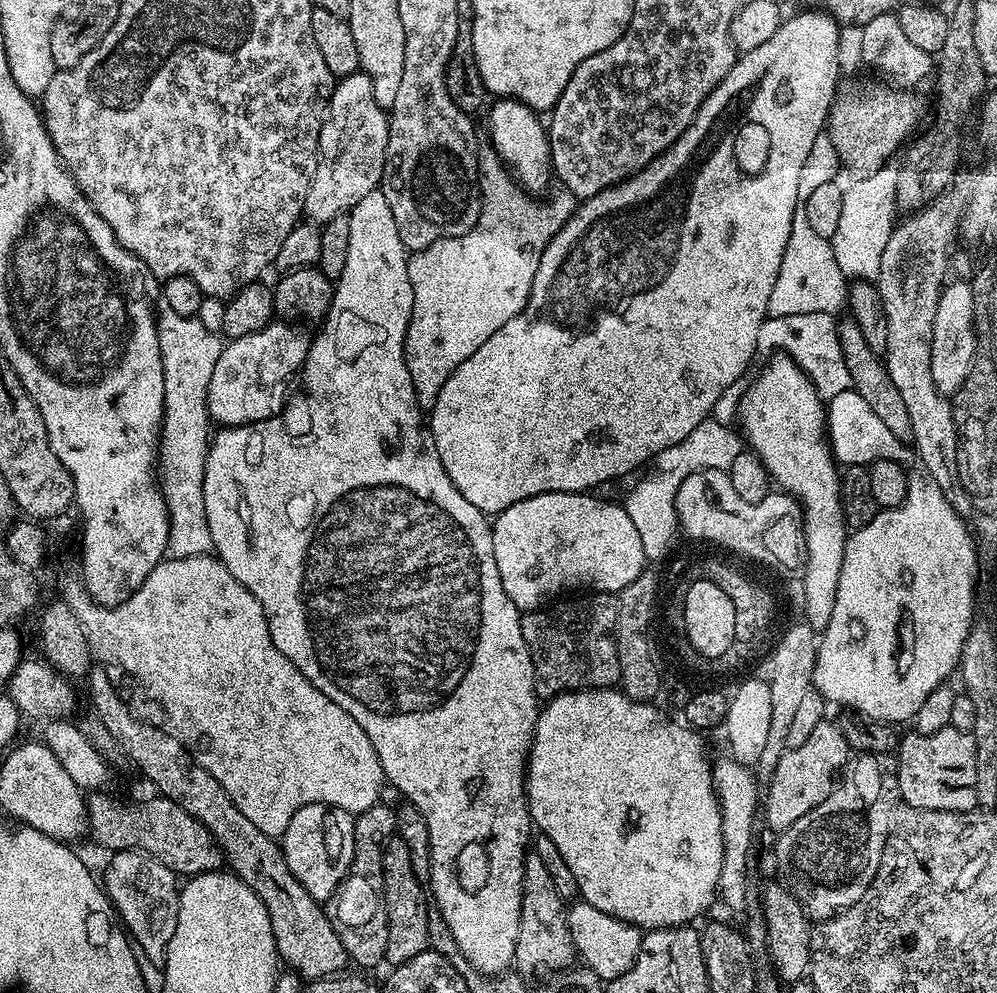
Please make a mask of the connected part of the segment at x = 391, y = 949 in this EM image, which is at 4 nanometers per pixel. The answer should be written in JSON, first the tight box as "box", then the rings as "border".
{"box":[382,834,434,966],"border":[[[399,834],[393,836],[384,848],[384,854],[382,856],[384,905],[388,911],[388,929],[390,930],[390,938],[386,938],[386,954],[384,955],[384,959],[392,966],[410,962],[410,958],[418,958],[418,954],[427,952],[430,948],[428,939],[434,930],[433,917],[428,917],[428,908],[430,912],[430,896],[426,891],[425,881],[417,878],[416,869],[414,862],[410,862],[410,850],[406,846],[406,842]]]}

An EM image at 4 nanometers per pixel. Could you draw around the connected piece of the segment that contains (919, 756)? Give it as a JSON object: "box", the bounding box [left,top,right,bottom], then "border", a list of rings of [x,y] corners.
{"box":[896,727,976,812],"border":[[[954,727],[943,728],[927,736],[915,730],[898,740],[896,769],[898,770],[899,799],[915,808],[970,812],[976,802],[976,740],[971,732]]]}

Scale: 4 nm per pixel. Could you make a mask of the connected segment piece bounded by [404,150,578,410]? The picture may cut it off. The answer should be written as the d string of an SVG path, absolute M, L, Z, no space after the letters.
M481 151L480 158L480 217L478 222L464 236L443 236L441 240L436 240L428 248L424 248L421 252L413 252L408 257L408 273L410 274L410 286L414 290L414 310L412 317L408 323L406 330L406 342L404 343L404 357L406 358L406 366L410 370L410 378L414 382L414 390L416 391L416 401L419 402L421 409L431 410L434 402L438 398L438 394L442 390L442 386L446 382L446 378L450 378L450 374L458 366L462 366L462 362L466 362L466 358L470 358L470 354L474 354L474 350L478 350L478 346L482 346L482 342L486 342L494 334L494 330L502 330L502 326L506 326L506 322L510 322L510 318L514 318L526 306L526 302L530 298L530 288L534 286L534 274L538 274L538 262L542 258L542 254L546 250L546 246L552 241L552 236L558 234L558 230L571 218L573 212L578 207L578 201L575 196L568 193L567 190L559 190L549 198L548 204L535 204L533 197L529 195L524 188L514 179L513 173L509 171L503 160L496 155L495 151Z

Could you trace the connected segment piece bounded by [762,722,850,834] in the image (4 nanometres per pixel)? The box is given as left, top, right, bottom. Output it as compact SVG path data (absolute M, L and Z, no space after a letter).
M825 722L814 726L810 738L806 738L802 746L787 749L776 769L770 773L769 780L772 781L768 784L768 794L765 798L763 795L762 798L763 821L765 818L769 826L773 828L773 833L776 834L794 826L798 818L810 814L814 806L818 806L829 796L838 780L836 771L840 767L843 769L849 760L848 739L845 738L843 727L839 723Z

